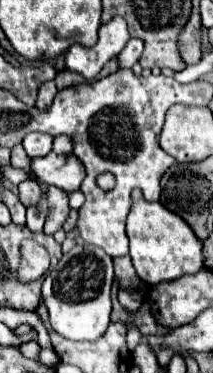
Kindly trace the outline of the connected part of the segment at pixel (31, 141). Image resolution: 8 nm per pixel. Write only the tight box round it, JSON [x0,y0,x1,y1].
[23,133,53,157]

